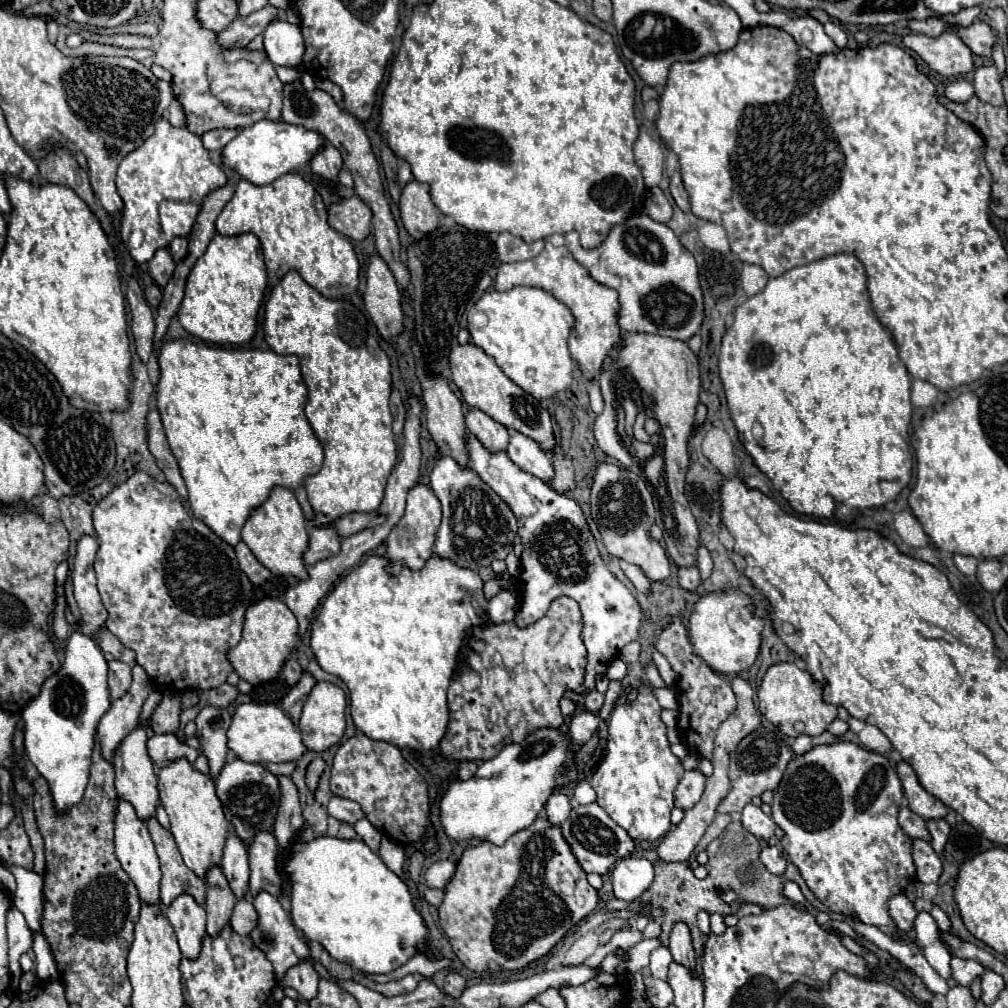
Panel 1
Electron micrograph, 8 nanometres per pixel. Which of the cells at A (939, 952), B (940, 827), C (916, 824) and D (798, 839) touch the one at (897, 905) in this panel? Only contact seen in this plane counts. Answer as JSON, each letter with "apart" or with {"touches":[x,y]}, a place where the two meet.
{"A":{"touches":[914,922]},"B":"apart","C":"apart","D":{"touches":[889,913]}}

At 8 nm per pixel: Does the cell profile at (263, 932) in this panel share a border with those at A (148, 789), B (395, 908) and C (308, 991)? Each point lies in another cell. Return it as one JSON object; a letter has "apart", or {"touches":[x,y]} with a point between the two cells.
{"A":"apart","B":{"touches":[296,928]},"C":{"touches":[292,966]}}

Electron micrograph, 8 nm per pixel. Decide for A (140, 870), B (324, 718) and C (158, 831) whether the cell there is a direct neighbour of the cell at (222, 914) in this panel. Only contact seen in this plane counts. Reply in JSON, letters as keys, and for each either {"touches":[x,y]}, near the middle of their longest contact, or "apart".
{"A":"apart","B":"apart","C":{"touches":[205,892]}}

